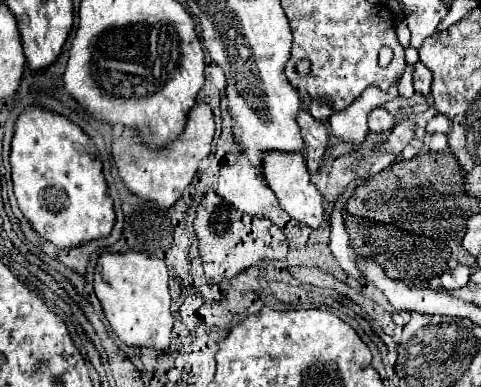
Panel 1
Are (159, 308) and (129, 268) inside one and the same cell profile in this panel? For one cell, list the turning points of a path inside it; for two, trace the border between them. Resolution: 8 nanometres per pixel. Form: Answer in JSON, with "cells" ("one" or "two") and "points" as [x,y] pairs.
{"cells":"one","points":[[140,290]]}

